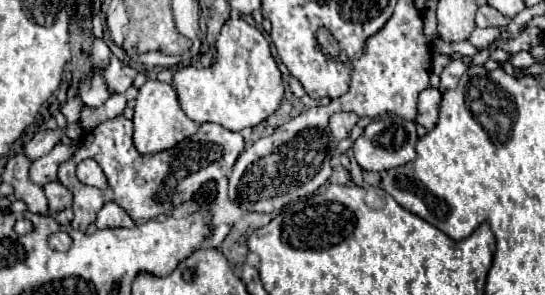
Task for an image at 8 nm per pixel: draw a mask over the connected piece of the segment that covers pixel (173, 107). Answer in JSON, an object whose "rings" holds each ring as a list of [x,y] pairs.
{"rings":[[[148,80],[138,90],[136,108],[134,108],[134,146],[142,156],[170,150],[172,146],[176,146],[184,138],[194,136],[196,132],[198,132],[198,124],[182,112],[182,108],[178,106],[174,88],[170,84],[162,84],[158,80]]]}

